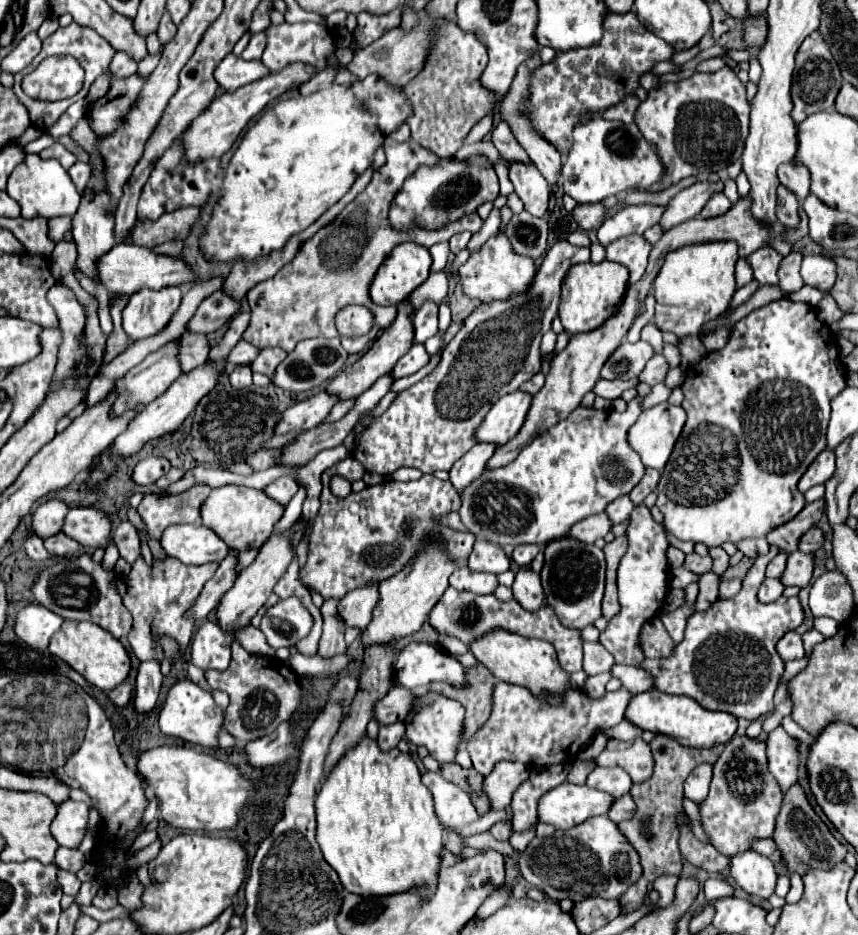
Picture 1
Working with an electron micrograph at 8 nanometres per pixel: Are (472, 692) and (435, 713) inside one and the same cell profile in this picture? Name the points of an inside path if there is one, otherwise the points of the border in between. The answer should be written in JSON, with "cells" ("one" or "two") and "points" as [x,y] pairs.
{"cells":"two","points":[[439,696],[442,695],[446,696],[446,698],[457,700],[460,704],[462,704],[463,709],[465,709],[465,720],[463,721],[463,744]]}

